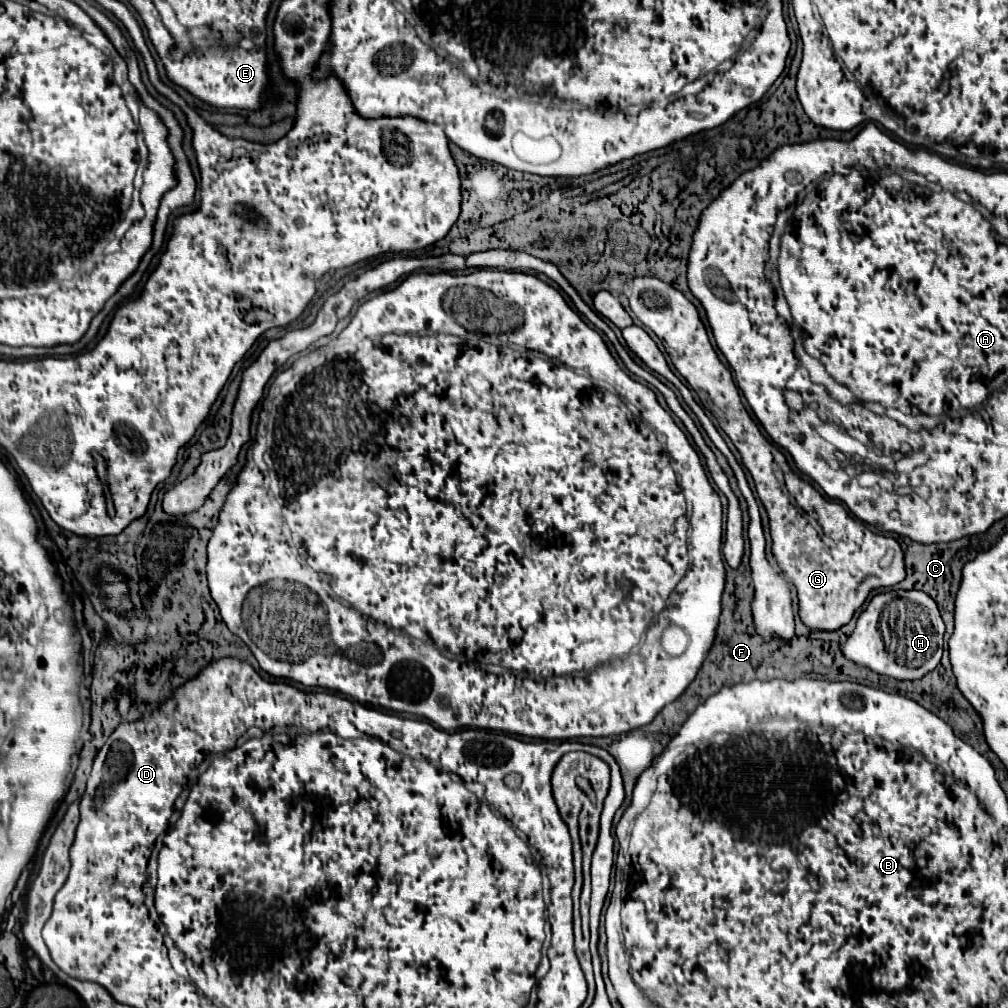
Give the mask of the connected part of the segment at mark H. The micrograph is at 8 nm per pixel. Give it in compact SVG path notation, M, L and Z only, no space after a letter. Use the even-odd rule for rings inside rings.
M889 590L871 598L869 606L857 620L853 634L841 646L841 654L877 674L895 680L919 680L935 670L941 660L943 632L945 624L931 596L919 590ZM879 628L895 628L895 634L891 634L891 646L887 646Z

